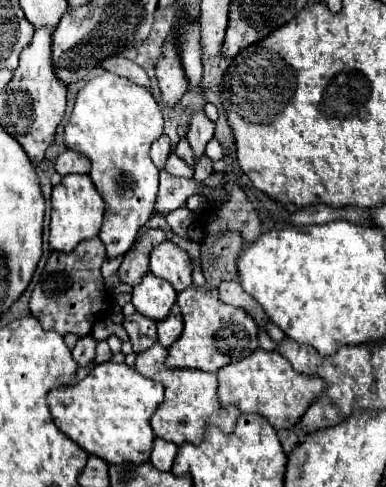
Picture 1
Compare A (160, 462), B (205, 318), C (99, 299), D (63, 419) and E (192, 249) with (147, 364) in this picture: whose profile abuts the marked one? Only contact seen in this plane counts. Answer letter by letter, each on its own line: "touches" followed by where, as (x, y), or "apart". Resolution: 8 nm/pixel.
A: touches (167, 440)
B: touches (184, 368)
C: apart
D: touches (161, 401)
E: apart

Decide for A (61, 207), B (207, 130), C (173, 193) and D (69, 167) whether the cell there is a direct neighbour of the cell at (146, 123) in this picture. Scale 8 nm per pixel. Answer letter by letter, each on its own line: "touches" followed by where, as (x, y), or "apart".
A: touches (101, 198)
B: apart
C: touches (157, 193)
D: touches (82, 154)

